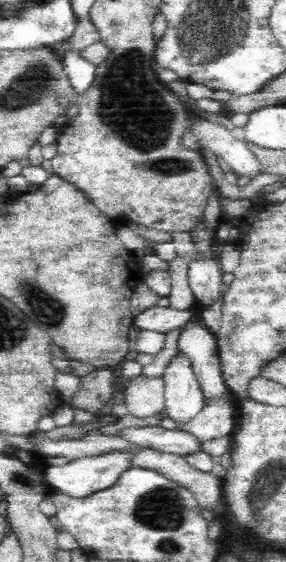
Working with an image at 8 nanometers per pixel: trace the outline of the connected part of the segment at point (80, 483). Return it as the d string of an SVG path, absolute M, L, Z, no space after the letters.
M110 450L97 456L72 460L63 466L47 464L41 475L49 489L59 489L73 497L82 497L93 494L93 492L105 491L106 488L111 488L113 484L117 484L124 472L133 467L133 460L135 460L135 451Z

